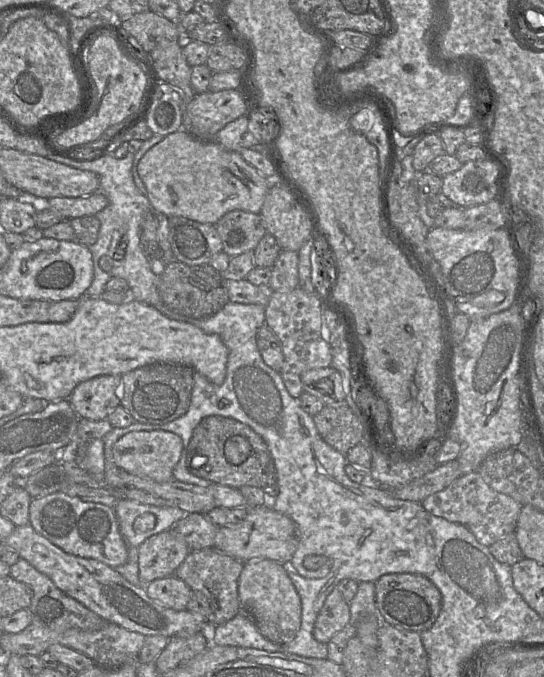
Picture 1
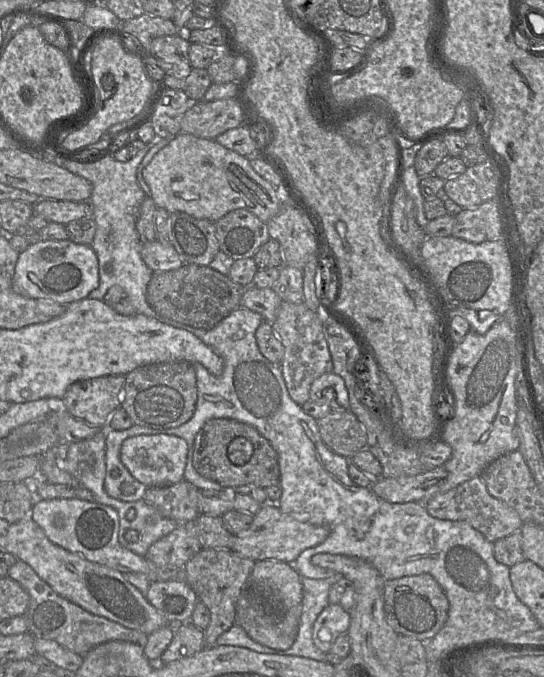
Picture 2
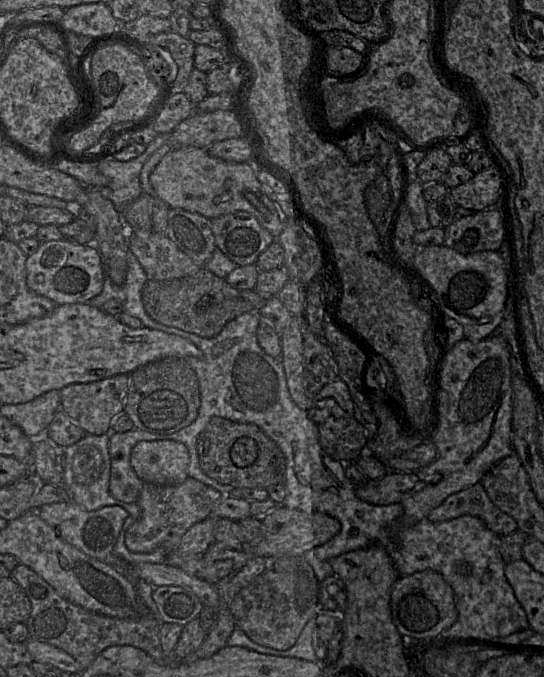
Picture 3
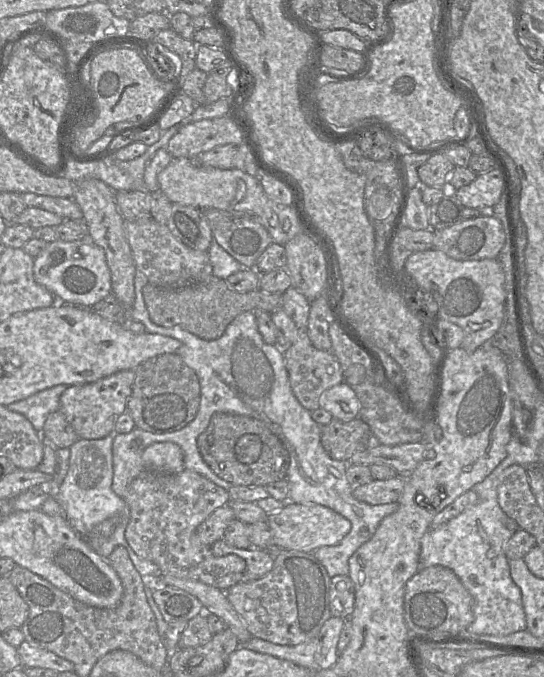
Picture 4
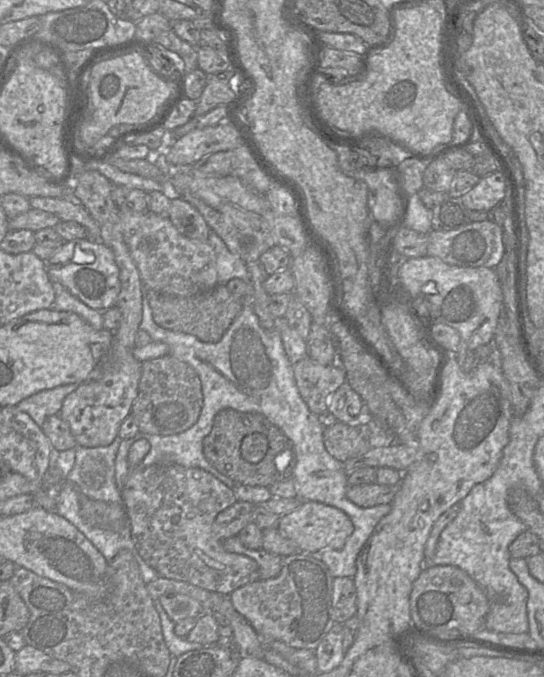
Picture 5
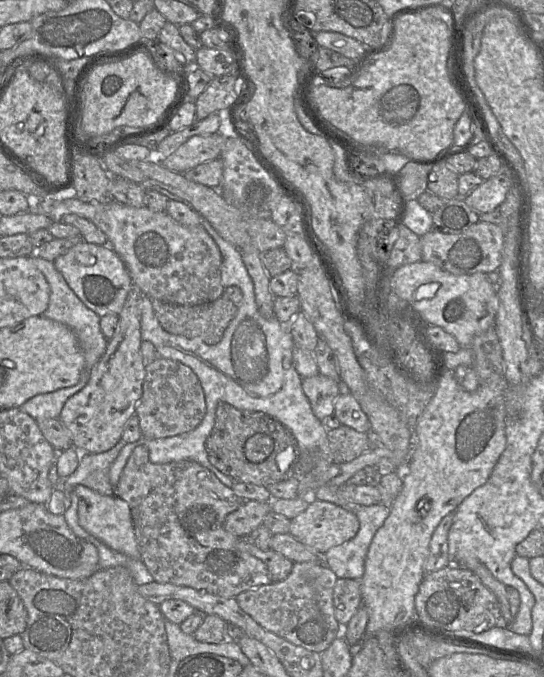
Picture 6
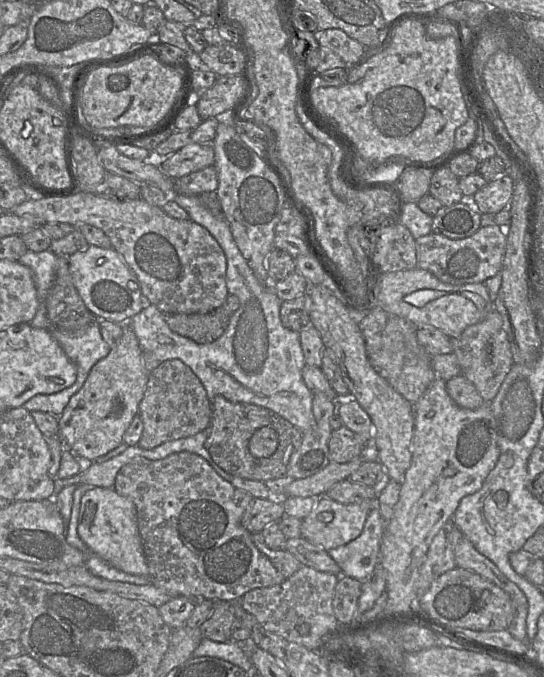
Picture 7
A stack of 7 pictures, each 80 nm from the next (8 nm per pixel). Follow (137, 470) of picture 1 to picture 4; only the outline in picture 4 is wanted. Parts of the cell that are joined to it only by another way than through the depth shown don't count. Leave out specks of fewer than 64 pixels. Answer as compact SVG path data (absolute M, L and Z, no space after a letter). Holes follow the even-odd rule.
M156 442L144 448L142 455L144 471L151 470L166 474L183 471L183 452L173 442Z

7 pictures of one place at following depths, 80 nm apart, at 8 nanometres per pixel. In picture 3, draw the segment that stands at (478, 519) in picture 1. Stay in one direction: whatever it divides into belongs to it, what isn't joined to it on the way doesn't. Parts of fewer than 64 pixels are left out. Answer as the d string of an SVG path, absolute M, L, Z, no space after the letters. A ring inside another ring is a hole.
M478 482L464 490L448 496L444 502L433 509L428 519L432 522L442 522L470 515L481 519L488 529L499 536L506 536L518 530L518 524L514 518L501 511L489 498L481 482Z

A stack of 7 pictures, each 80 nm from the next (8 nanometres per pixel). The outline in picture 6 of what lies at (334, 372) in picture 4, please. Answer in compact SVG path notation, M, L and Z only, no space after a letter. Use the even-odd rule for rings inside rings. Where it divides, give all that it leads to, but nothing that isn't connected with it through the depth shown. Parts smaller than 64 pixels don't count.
M319 373L302 378L302 389L314 415L320 421L334 414L334 399L340 394L340 385L337 381Z

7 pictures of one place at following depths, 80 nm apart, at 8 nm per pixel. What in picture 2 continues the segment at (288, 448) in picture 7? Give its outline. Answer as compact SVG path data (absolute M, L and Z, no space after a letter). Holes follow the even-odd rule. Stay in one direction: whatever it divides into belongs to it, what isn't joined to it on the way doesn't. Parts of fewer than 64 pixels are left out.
M212 418L205 422L194 439L192 464L201 476L217 482L223 489L240 486L267 488L279 484L278 455L271 443L253 426L228 418Z

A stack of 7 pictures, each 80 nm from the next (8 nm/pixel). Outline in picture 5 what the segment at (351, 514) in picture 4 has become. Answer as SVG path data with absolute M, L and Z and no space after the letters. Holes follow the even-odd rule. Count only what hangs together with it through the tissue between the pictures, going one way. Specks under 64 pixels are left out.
M253 286L252 295L243 296L243 308L234 321L223 334L218 342L204 342L196 336L184 332L175 332L157 325L152 316L146 295L142 296L142 319L139 329L146 331L153 341L163 342L169 346L169 355L189 364L201 381L203 394L203 405L198 420L189 429L174 435L161 436L150 433L138 432L133 438L122 439L115 458L115 484L121 492L126 480L132 472L132 467L128 461L128 452L131 445L139 439L145 439L150 444L150 449L142 461L144 466L154 464L178 464L183 467L200 468L217 478L220 482L232 489L234 481L222 475L205 458L203 453L203 439L210 433L213 420L217 412L224 408L232 408L240 412L257 412L264 415L272 424L276 425L292 442L295 455L295 466L292 478L295 482L296 496L300 500L317 501L345 512L354 525L353 533L346 539L341 550L324 549L319 553L319 559L328 567L331 575L336 577L353 577L356 574L356 559L362 547L371 536L379 521L392 509L391 504L381 504L369 508L362 508L351 502L346 491L349 487L347 475L344 471L343 463L332 457L323 443L324 427L319 421L319 415L312 413L308 405L301 397L293 371L293 364L289 361L285 353L281 334L278 329L266 330L260 323L253 309Z

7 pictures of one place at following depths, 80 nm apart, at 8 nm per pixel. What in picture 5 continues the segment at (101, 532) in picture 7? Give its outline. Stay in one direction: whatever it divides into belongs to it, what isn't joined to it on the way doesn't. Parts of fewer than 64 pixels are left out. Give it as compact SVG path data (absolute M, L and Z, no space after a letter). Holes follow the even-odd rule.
M79 493L81 516L90 525L119 532L128 524L128 516L122 503L106 503Z

